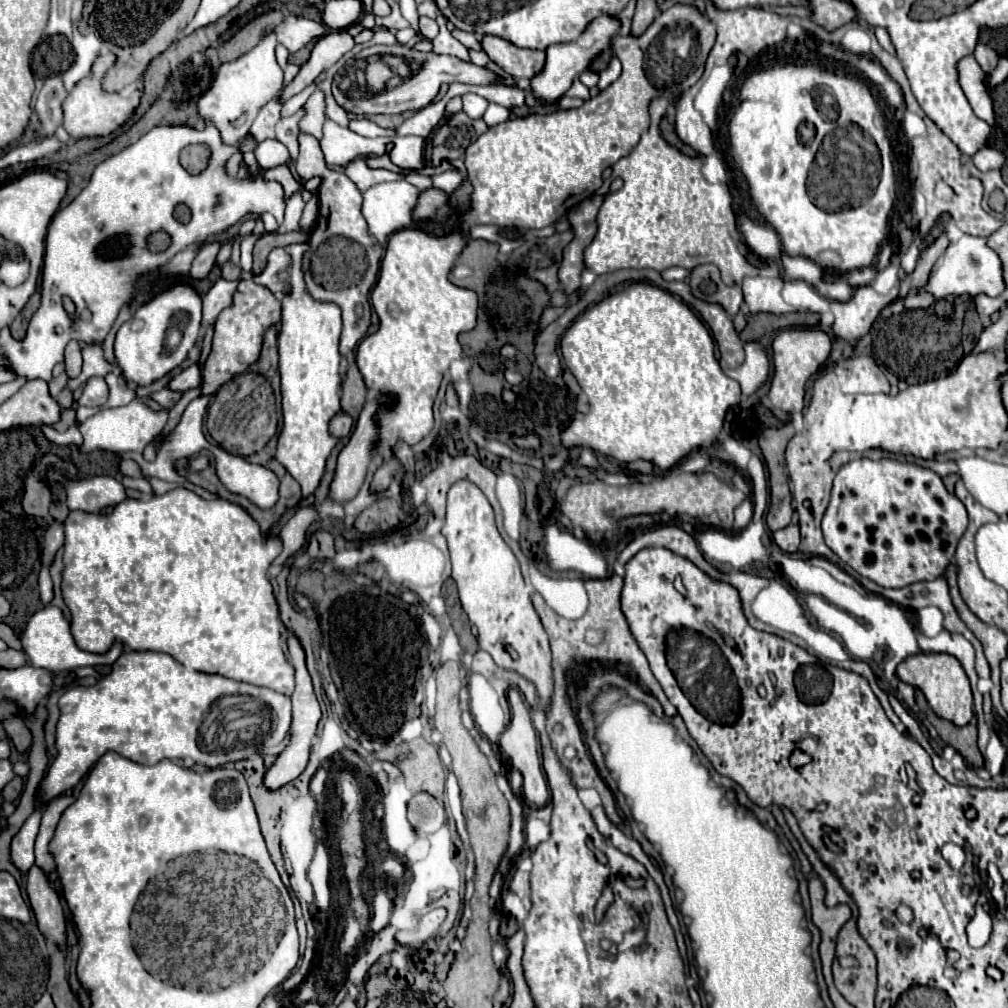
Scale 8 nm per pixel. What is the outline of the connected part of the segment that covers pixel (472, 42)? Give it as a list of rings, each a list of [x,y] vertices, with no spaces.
[[[454,29],[452,33],[454,33],[454,37],[456,37],[462,45],[466,45],[468,49],[482,51],[482,43],[480,43],[480,37],[478,37],[476,33],[466,33],[466,31],[460,31],[460,29]]]

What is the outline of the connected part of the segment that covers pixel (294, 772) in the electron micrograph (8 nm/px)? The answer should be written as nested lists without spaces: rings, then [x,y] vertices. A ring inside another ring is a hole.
[[[288,631],[288,649],[290,649],[290,659],[292,663],[296,665],[296,689],[292,693],[292,729],[290,729],[290,743],[284,747],[284,751],[276,757],[274,765],[266,771],[264,775],[264,787],[268,791],[276,791],[284,785],[288,785],[290,781],[294,781],[296,777],[300,777],[300,773],[306,769],[308,765],[308,759],[310,759],[310,745],[312,745],[312,739],[316,735],[316,727],[318,727],[318,721],[322,717],[322,711],[320,711],[320,705],[316,701],[316,695],[314,695],[314,687],[312,687],[312,679],[308,675],[308,669],[306,669],[306,661],[304,661],[304,647],[300,645],[298,637]]]

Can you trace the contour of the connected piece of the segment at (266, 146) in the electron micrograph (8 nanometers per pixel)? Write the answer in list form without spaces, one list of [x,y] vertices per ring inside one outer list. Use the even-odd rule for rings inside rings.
[[[266,139],[262,141],[256,151],[256,161],[262,169],[272,169],[272,167],[278,167],[278,165],[284,165],[288,161],[288,149],[276,141],[276,139]]]

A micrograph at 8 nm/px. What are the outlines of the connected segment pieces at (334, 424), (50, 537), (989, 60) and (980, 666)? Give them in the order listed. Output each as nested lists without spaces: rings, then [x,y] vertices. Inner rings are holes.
[[[338,411],[338,413],[332,417],[332,421],[330,421],[330,435],[336,437],[336,439],[342,439],[342,437],[350,435],[352,423],[354,423],[354,421],[352,421],[352,417],[350,417],[348,413]]]
[[[54,521],[46,535],[44,535],[44,551],[42,551],[42,563],[46,567],[50,567],[54,563],[54,557],[56,557],[56,551],[64,545],[64,531],[62,531],[62,525],[58,521]]]
[[[978,43],[978,45],[976,45],[974,57],[976,57],[976,61],[980,63],[980,67],[982,67],[986,73],[994,71],[994,67],[996,67],[996,63],[998,63],[998,53],[996,53],[992,47],[984,45],[984,43]]]
[[[938,577],[934,581],[920,581],[920,583],[908,585],[904,589],[882,589],[880,585],[874,585],[874,593],[888,597],[888,601],[898,603],[900,607],[912,607],[912,605],[914,605],[914,609],[922,609],[928,605],[938,607],[946,617],[946,629],[952,633],[964,635],[974,645],[978,677],[984,677],[984,679],[990,677],[990,667],[982,653],[982,645],[974,637],[974,633],[970,633],[970,629],[966,629],[966,625],[958,617],[958,613],[954,613],[954,605],[950,601],[950,593],[948,593],[948,585],[946,585],[944,577]]]

